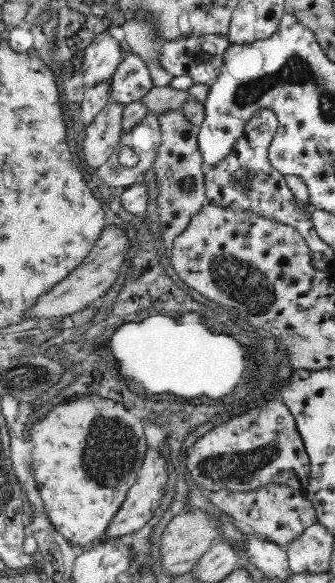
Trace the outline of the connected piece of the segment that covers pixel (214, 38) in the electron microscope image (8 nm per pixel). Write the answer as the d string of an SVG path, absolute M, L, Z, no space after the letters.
M191 31L185 35L167 40L167 55L162 55L162 63L173 75L188 74L194 83L204 83L212 86L221 73L225 53L232 47L232 41L225 33L198 33Z

